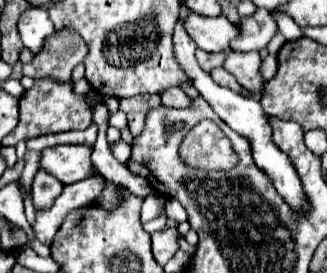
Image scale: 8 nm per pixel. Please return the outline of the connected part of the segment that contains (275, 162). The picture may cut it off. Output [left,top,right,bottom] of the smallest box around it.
[174,20,306,210]

